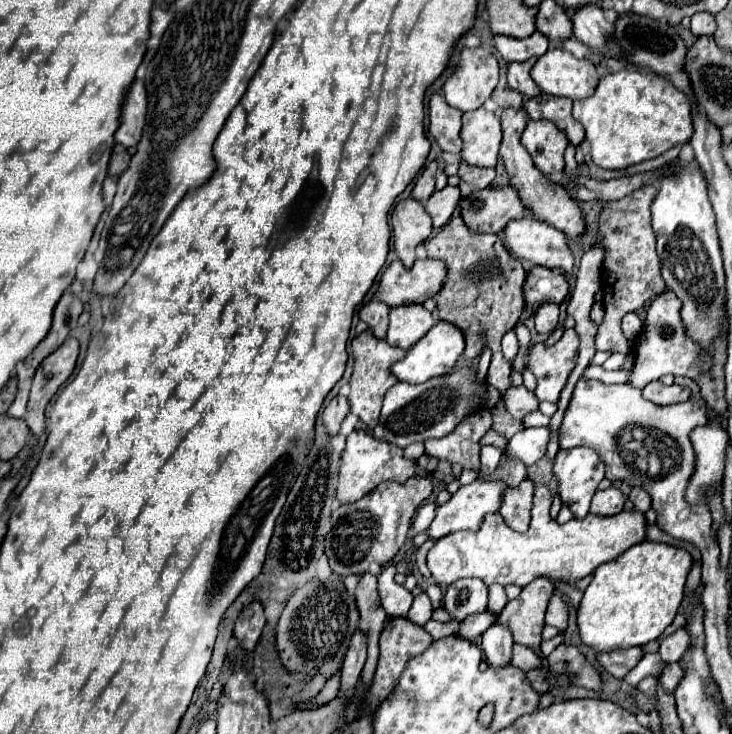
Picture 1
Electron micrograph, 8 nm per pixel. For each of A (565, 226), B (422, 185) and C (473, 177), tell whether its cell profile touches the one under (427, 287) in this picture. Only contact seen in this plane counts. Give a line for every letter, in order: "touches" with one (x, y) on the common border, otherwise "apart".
A: apart
B: apart
C: apart

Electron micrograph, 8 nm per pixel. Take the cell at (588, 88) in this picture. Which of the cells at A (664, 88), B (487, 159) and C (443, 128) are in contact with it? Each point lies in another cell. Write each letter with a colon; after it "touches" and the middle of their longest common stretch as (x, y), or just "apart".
A: touches (592, 94)
B: apart
C: apart

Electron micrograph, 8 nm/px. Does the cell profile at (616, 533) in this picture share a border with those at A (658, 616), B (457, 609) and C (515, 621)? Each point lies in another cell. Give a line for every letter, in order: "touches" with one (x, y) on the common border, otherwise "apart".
A: touches (619, 555)
B: touches (468, 577)
C: touches (538, 578)

